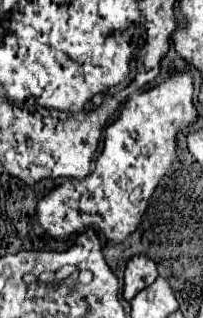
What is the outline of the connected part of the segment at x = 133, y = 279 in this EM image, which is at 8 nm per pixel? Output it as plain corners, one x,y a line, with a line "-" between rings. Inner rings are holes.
135,257
129,261
125,269
125,287
123,287
123,299
131,301
139,291
149,287
157,279
157,269
153,267
153,261
147,257

